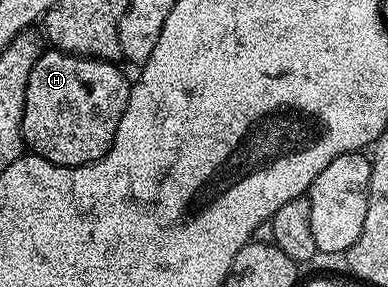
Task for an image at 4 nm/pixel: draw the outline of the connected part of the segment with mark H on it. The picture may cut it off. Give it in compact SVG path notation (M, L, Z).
M47 48L36 59L32 75L28 75L28 91L24 99L22 139L33 156L43 157L57 165L90 165L100 161L112 147L120 119L130 102L131 82L126 81L119 66L113 61L96 61L88 57L75 57L60 49Z

